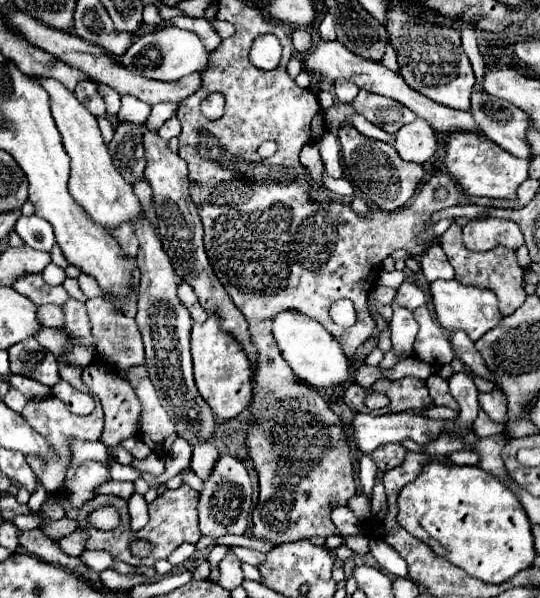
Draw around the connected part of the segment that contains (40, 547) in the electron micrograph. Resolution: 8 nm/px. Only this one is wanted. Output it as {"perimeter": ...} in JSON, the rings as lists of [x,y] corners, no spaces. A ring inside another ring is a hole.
{"perimeter":[[[40,529],[20,531],[20,547],[24,547],[30,553],[34,553],[42,561],[48,561],[48,563],[54,563],[54,565],[62,565],[66,569],[72,569],[72,571],[84,575],[86,579],[98,581],[98,573],[94,569],[88,569],[80,561],[80,557],[70,557],[70,555],[62,553],[62,549],[58,547],[58,543],[54,543],[52,539],[48,539]]]}

